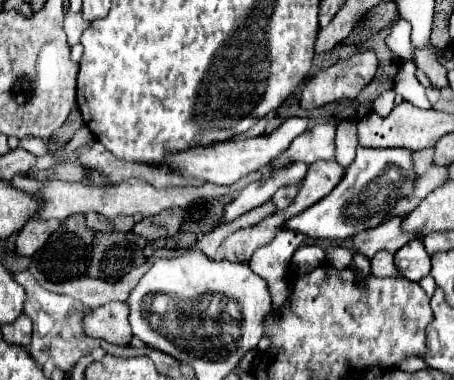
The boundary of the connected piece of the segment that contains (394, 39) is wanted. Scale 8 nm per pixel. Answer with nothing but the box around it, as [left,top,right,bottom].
[386,18,412,60]

